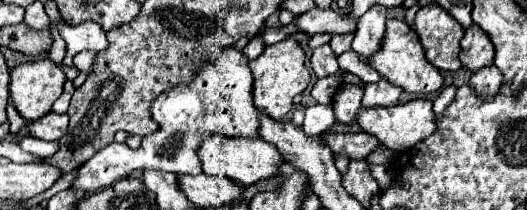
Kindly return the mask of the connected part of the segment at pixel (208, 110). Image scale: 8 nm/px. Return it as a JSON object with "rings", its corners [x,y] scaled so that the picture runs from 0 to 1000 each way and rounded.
{"rings":[[[427,224],[412,290],[393,300],[374,338],[366,386],[340,395],[336,414],[306,443],[290,500],[290,576],[302,614],[287,643],[275,643],[264,710],[245,710],[233,681],[207,681],[184,719],[165,776],[154,786],[150,843],[135,881],[165,919],[199,900],[222,871],[230,843],[241,843],[256,805],[309,805],[324,824],[385,824],[381,767],[374,748],[374,700],[393,643],[427,643],[427,652],[491,652],[491,548],[480,500],[480,357],[469,319],[469,271],[446,224]]]}

